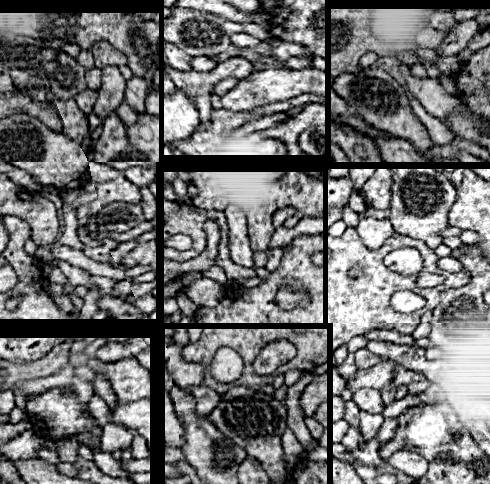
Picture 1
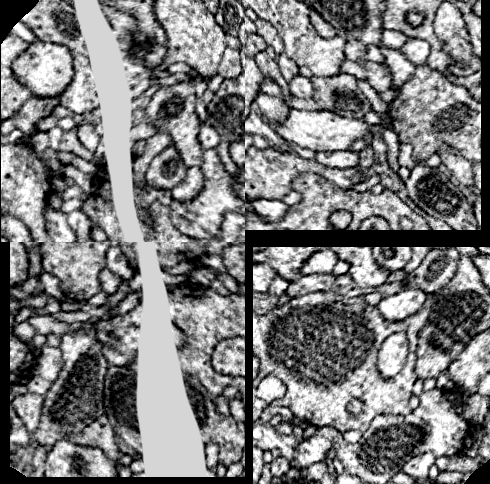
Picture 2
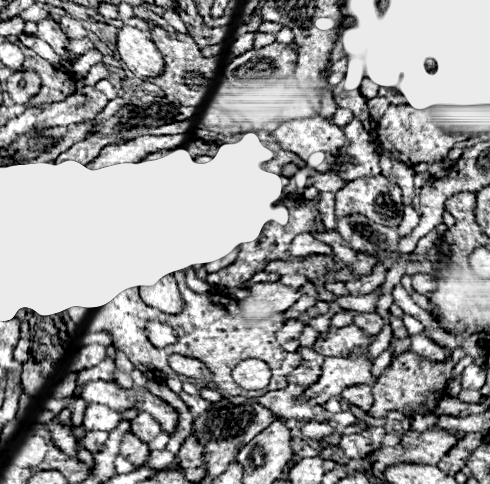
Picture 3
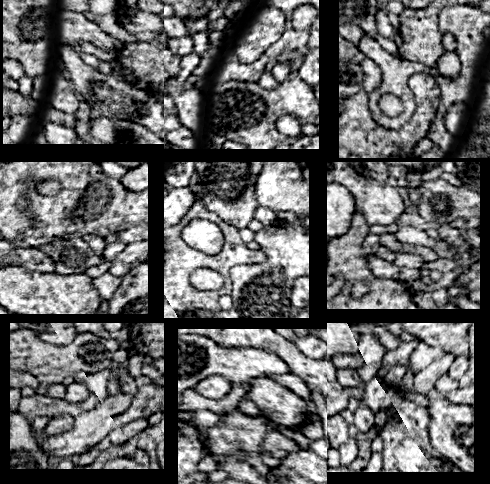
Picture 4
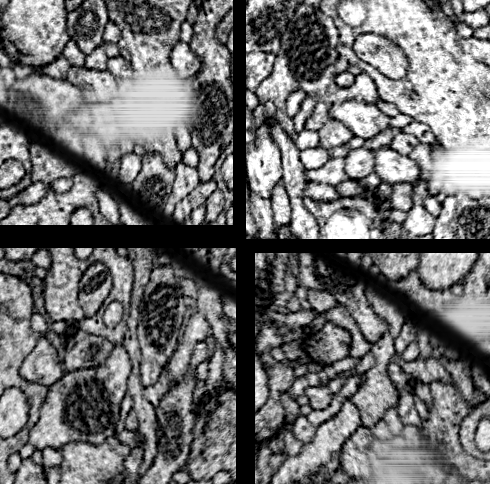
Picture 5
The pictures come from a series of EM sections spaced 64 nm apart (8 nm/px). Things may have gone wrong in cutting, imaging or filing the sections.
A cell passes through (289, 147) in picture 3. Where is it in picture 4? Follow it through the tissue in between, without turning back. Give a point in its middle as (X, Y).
(91, 427)

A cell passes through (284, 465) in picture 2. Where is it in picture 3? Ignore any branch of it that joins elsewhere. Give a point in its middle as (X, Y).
(97, 417)

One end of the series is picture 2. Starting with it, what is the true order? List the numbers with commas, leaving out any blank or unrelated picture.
2, 4, 5, 1, 3

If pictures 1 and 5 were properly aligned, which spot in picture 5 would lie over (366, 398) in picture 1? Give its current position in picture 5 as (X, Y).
(359, 159)

